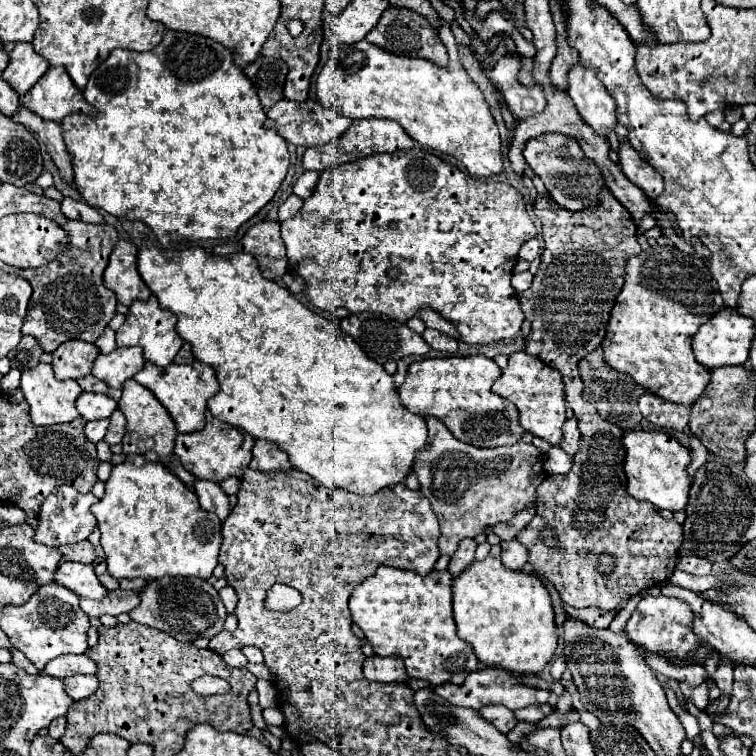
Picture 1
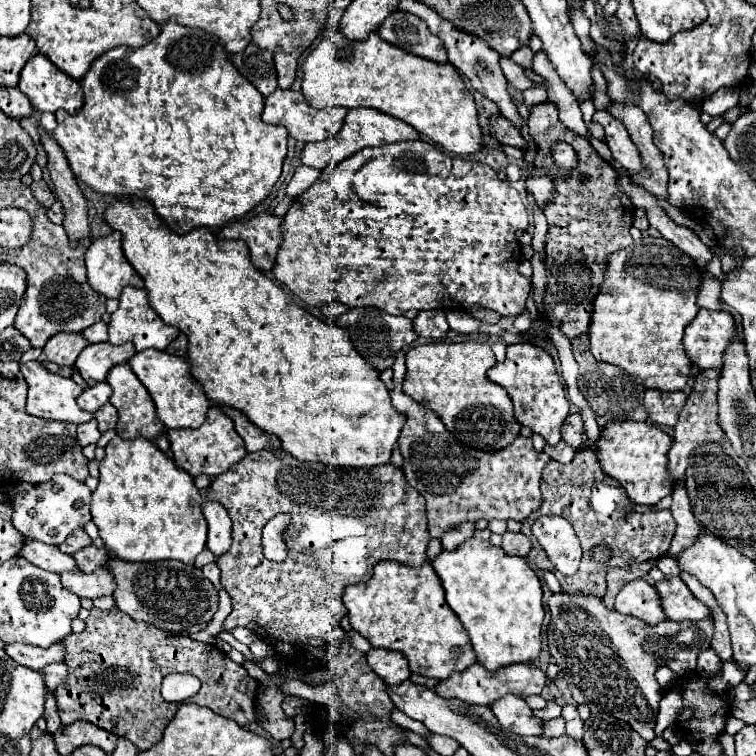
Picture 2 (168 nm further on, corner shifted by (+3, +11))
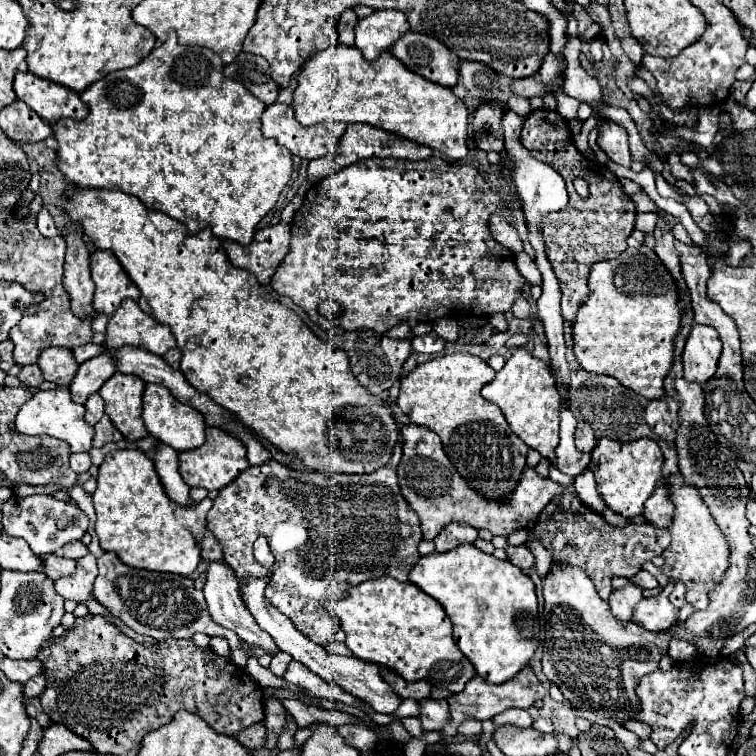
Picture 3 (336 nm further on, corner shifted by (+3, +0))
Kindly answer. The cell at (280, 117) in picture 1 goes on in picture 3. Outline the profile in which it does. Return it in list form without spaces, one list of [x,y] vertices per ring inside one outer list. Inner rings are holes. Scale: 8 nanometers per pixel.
[[[272,103],[266,107],[264,115],[262,115],[262,133],[266,137],[274,137],[280,145],[284,145],[292,155],[298,155],[302,159],[318,159],[330,151],[336,149],[340,137],[344,135],[346,131],[346,125],[340,123],[340,121],[330,121],[328,125],[326,123],[318,123],[318,125],[312,125],[312,127],[304,127],[302,123],[296,121],[296,115],[294,115],[294,109],[290,105],[284,105],[284,103]]]

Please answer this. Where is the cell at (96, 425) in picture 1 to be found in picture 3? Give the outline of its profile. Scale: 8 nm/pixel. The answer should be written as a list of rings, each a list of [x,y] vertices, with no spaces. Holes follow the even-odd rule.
[[[84,451],[84,453],[72,453],[70,455],[70,467],[76,471],[76,473],[86,473],[92,465],[92,459],[90,459],[90,453]]]

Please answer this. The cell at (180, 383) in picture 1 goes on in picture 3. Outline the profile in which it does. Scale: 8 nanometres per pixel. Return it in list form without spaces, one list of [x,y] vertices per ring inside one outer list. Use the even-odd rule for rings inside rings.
[[[148,383],[142,395],[142,405],[144,405],[144,423],[146,429],[150,431],[152,437],[156,437],[160,443],[174,447],[176,451],[186,451],[186,449],[196,449],[204,443],[204,417],[194,411],[188,405],[182,405],[180,401],[176,401],[172,397],[172,393],[164,387],[164,385],[156,385],[156,383]]]

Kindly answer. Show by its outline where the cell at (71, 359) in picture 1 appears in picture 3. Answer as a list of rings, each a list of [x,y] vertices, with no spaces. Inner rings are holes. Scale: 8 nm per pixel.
[[[48,347],[40,353],[38,367],[42,369],[46,381],[54,381],[58,385],[70,385],[78,371],[78,363],[66,347]]]

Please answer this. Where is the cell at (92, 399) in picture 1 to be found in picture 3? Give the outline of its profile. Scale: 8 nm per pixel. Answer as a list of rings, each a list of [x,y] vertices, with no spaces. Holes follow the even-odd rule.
[[[94,393],[94,395],[88,397],[88,401],[84,403],[84,407],[86,407],[84,419],[86,419],[90,425],[96,425],[96,421],[104,415],[104,399],[102,399],[98,393]]]

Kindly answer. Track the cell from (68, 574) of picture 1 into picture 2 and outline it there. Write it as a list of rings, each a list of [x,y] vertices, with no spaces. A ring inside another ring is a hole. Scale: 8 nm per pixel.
[[[32,538],[24,540],[20,556],[26,558],[30,564],[42,568],[42,570],[56,572],[56,574],[78,570],[74,558],[68,554],[62,554],[58,550],[58,546],[48,546],[48,544],[44,544],[40,540],[32,540]]]

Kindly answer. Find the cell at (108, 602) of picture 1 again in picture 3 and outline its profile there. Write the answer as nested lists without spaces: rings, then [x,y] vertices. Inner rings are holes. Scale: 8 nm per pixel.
[[[86,555],[84,559],[78,561],[76,573],[70,577],[62,577],[56,581],[56,591],[64,597],[64,599],[74,599],[76,603],[88,603],[94,599],[92,595],[92,587],[94,587],[94,579],[98,575],[96,569],[96,557],[94,555]]]

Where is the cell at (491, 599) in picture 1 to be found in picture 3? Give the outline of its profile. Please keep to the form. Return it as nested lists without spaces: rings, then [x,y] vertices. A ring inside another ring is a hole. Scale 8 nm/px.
[[[466,543],[448,553],[432,553],[422,557],[422,561],[412,569],[410,581],[428,595],[436,597],[438,603],[442,603],[446,615],[454,625],[454,639],[460,651],[470,659],[476,673],[488,683],[504,683],[512,679],[534,657],[540,633],[538,601],[534,593],[534,583],[526,573],[522,573],[522,569]]]

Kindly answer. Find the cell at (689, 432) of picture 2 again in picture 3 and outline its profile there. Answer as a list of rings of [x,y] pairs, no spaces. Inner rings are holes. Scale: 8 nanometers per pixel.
[[[662,483],[656,487],[654,495],[648,497],[644,517],[648,519],[648,523],[656,527],[668,527],[672,523],[672,515],[674,515],[674,503],[668,493],[668,483]]]

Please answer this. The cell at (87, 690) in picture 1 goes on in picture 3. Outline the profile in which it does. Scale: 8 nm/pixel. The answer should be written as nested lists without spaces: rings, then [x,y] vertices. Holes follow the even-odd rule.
[[[42,673],[42,675],[38,675],[36,679],[30,679],[30,681],[24,685],[24,695],[26,695],[28,699],[30,699],[30,697],[38,697],[38,695],[42,695],[44,687],[46,687],[46,675]]]

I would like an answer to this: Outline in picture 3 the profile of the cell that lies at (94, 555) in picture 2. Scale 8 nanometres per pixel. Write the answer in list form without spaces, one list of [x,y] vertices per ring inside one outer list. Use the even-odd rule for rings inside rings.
[[[48,555],[44,557],[46,561],[46,575],[50,579],[60,579],[60,577],[66,577],[66,575],[72,575],[74,569],[76,569],[76,561],[70,561],[70,559],[60,559],[56,555]]]

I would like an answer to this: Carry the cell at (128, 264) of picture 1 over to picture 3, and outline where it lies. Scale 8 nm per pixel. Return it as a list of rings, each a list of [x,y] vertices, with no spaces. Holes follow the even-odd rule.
[[[102,249],[94,251],[90,257],[90,269],[92,269],[92,281],[96,283],[92,301],[94,311],[112,315],[120,307],[122,299],[128,297],[138,301],[140,289],[126,275],[126,271],[122,269],[112,251]]]

